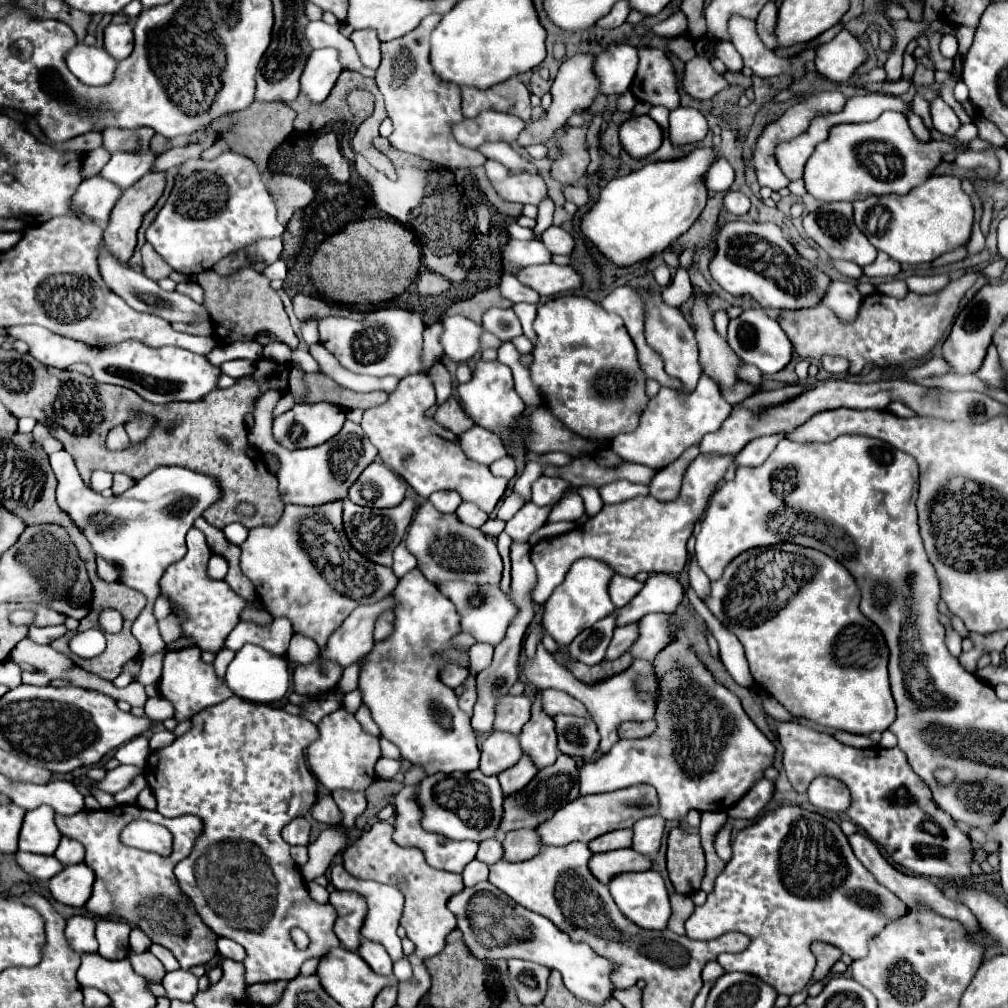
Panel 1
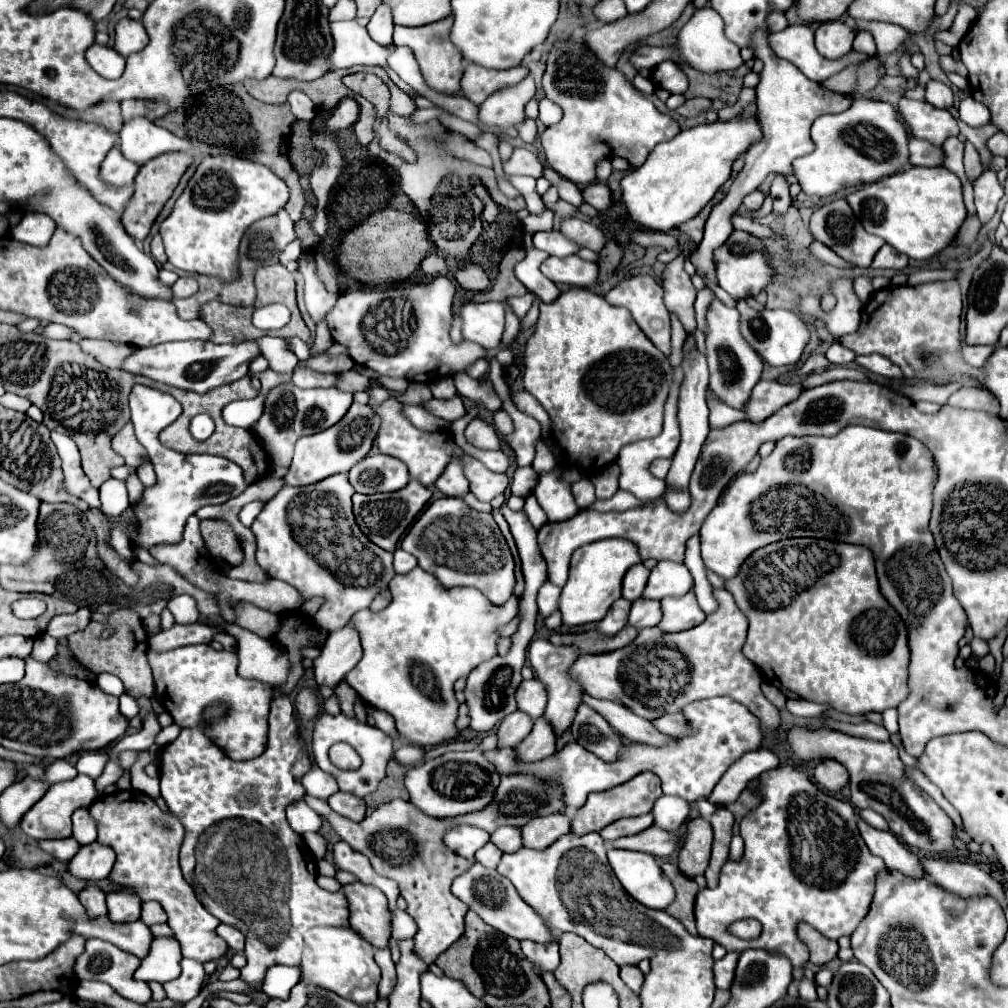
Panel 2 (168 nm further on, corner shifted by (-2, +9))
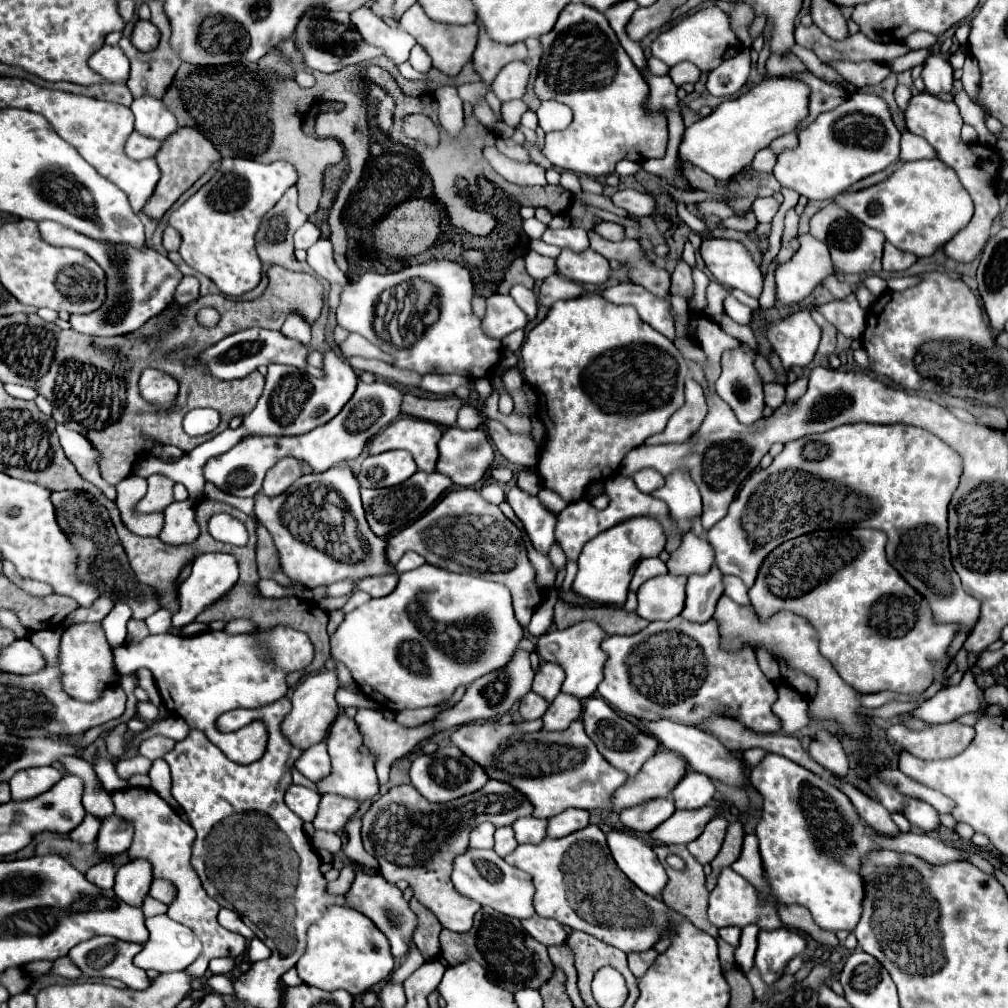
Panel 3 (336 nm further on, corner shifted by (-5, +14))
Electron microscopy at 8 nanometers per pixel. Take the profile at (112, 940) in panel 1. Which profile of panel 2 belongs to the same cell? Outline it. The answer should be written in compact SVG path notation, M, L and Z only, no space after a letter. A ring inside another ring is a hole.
M118 888L106 894L106 904L112 922L134 922L140 918L142 900L132 888Z

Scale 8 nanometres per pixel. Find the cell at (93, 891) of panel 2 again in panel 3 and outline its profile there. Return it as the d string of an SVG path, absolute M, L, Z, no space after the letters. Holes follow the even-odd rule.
M101 861L97 865L93 865L87 873L85 873L87 881L97 885L99 889L111 889L113 887L113 877L115 877L115 867L109 861Z

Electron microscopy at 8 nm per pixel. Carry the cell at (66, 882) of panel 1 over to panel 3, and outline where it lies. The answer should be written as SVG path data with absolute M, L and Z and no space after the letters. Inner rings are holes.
M111 815L101 823L101 833L95 841L97 853L101 857L115 857L129 849L133 839L133 829L123 819Z

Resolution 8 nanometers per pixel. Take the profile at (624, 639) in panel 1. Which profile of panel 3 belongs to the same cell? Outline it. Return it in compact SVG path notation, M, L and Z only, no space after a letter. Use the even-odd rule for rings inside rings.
M661 575L645 581L637 591L637 615L647 621L669 621L685 603L685 577Z

